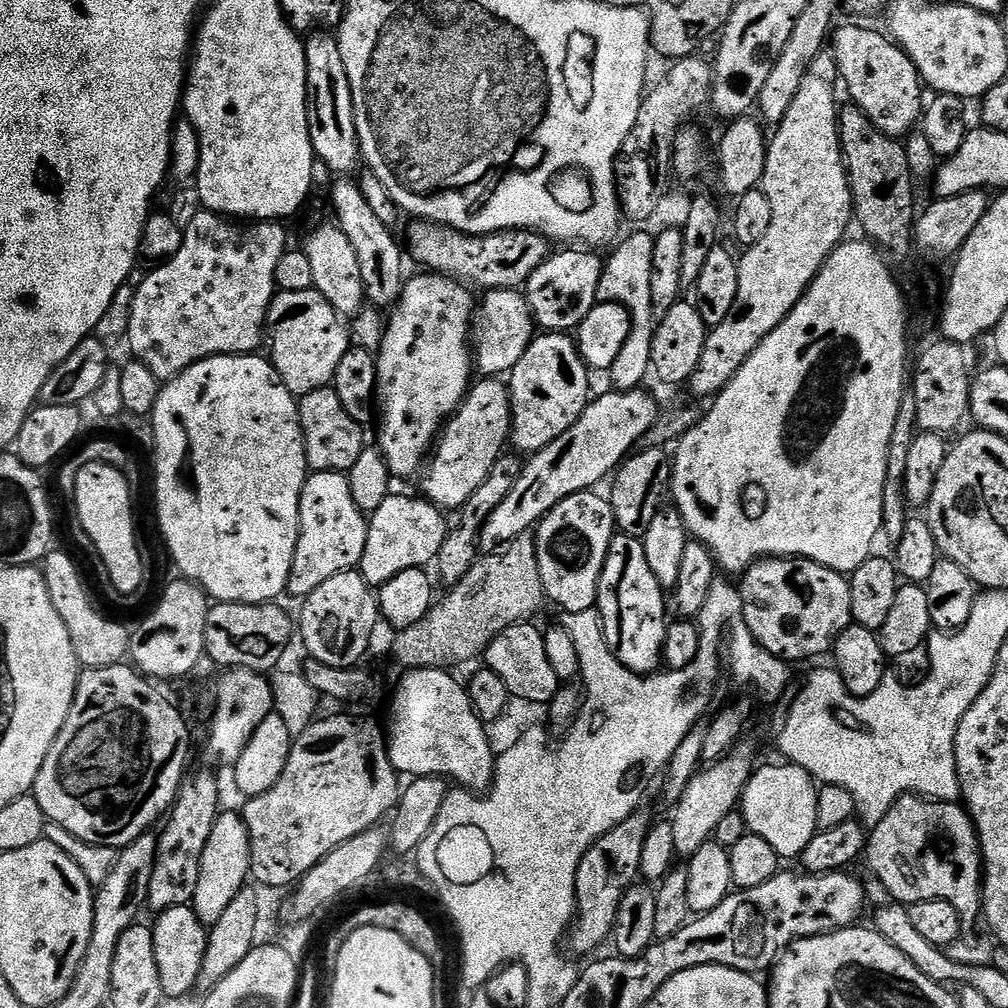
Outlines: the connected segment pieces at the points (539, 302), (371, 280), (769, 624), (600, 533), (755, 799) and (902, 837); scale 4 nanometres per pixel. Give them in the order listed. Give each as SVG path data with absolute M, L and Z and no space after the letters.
M580 251L584 252L560 252L557 256L556 253L549 255L548 260L542 262L542 266L538 266L538 270L534 270L534 274L528 279L526 285L528 305L532 311L533 321L539 327L541 324L541 329L562 333L567 333L569 330L576 330L581 322L583 322L583 319L590 314L590 310L598 303L596 291L598 290L598 282L602 278L604 260L592 253L595 251Z
M340 178L332 188L332 212L335 223L350 238L350 246L354 246L354 254L358 254L358 267L362 269L364 294L378 307L387 309L395 305L400 292L404 288L406 273L404 273L405 253L402 244L395 240L393 229L382 226L378 222L378 208L364 197L364 192L355 184L352 178Z
M765 558L751 564L738 587L742 598L744 621L750 634L771 656L785 662L812 660L833 651L836 640L853 623L850 580L847 575L830 570L813 560L799 558Z
M589 490L570 494L554 506L540 521L534 532L538 554L538 574L542 574L544 595L565 613L596 608L600 575L610 550L610 542L617 535L616 519L611 503Z
M779 763L768 764L765 768L757 767L753 771L738 808L744 813L751 835L766 838L766 842L774 846L781 858L799 858L818 831L818 784L809 772L802 770L797 764Z
M915 794L901 796L892 809L884 815L884 820L878 822L872 829L866 845L866 861L872 867L872 876L879 881L886 890L889 891L891 899L905 906L909 904L917 904L918 902L926 902L927 900L941 900L942 902L950 902L950 906L954 906L954 910L960 912L961 917L968 916L979 917L984 906L984 893L982 891L982 857L980 854L980 839L976 833L976 827L968 814L968 809L960 802L941 802L931 798L925 798Z

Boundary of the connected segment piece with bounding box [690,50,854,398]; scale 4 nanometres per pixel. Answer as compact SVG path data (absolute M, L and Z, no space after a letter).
M820 52L803 75L802 85L790 102L783 121L775 127L774 138L769 139L765 174L759 187L766 198L770 198L770 226L766 229L765 236L754 242L754 246L743 249L744 257L739 257L738 298L734 298L730 314L726 314L726 318L722 318L722 322L708 333L700 369L693 374L690 381L690 389L696 396L714 398L728 385L742 362L746 362L746 358L750 358L756 347L786 319L790 310L794 310L794 306L811 286L813 278L820 273L820 267L828 255L849 235L848 223L853 223L854 209L852 188L848 184L848 169L844 167L840 140L840 106L836 104L836 86L838 88L839 84L837 62L832 52Z

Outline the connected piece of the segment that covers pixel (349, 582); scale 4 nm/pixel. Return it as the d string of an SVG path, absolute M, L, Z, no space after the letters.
M359 571L334 574L334 578L322 582L303 604L300 620L298 616L298 636L304 639L307 655L318 662L326 662L326 666L357 667L372 644L378 621L377 597Z

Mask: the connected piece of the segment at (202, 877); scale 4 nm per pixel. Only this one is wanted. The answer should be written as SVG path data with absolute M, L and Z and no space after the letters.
M221 811L220 817L214 822L214 830L210 830L206 850L202 850L198 890L194 890L194 898L190 905L202 923L211 926L218 922L218 918L225 913L226 906L229 906L249 883L251 870L250 838L243 815L239 811Z

